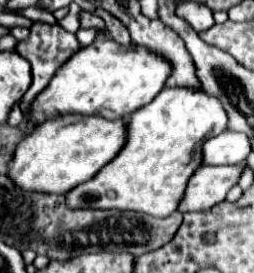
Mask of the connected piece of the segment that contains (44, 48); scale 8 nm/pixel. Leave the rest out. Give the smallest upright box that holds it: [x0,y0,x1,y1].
[16,23,80,117]

